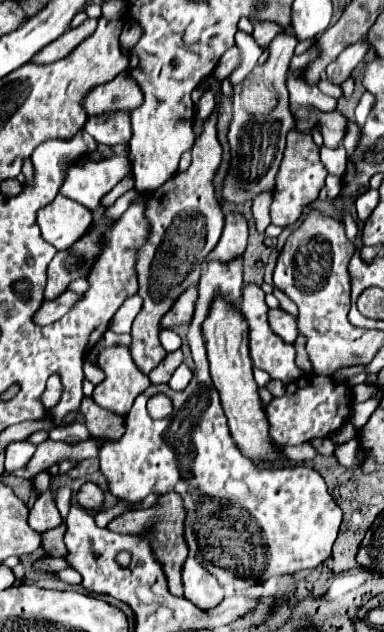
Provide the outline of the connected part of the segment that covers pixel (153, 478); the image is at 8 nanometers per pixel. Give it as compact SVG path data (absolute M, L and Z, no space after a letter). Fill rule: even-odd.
M235 259L227 265L221 265L217 261L207 263L205 271L201 273L201 281L197 285L199 297L187 333L187 343L195 361L195 371L189 387L181 393L175 393L169 391L167 385L151 385L145 393L141 393L135 399L125 419L125 435L117 441L103 443L99 449L101 473L107 479L107 489L119 501L139 503L151 493L163 495L169 491L181 495L183 505L187 509L185 543L189 545L189 553L193 553L195 559L211 575L215 575L221 585L231 585L233 589L253 587L275 575L289 575L303 569L315 569L331 555L331 547L337 539L337 531L341 525L341 509L329 495L323 477L315 469L307 465L299 465L299 467L279 467L279 469L261 471L249 457L245 457L237 449L237 445L231 439L227 419L219 403L219 393L215 391L209 377L209 363L207 363L201 325L211 309L211 303L219 295L233 307L239 303L241 289L243 289L241 259ZM157 393L167 395L173 403L171 415L161 421L153 421L147 413L147 401Z

